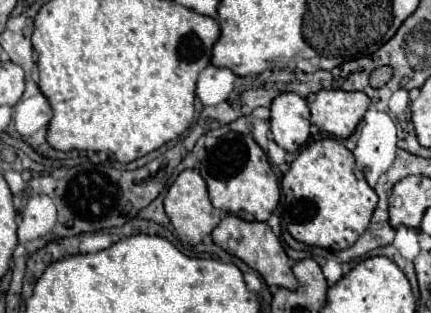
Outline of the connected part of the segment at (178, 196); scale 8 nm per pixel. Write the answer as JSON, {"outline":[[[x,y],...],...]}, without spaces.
{"outline":[[[195,169],[181,171],[179,177],[175,179],[175,183],[169,187],[169,191],[165,195],[165,213],[171,219],[177,235],[183,241],[187,241],[189,245],[201,243],[203,237],[209,235],[219,225],[219,221],[221,221],[221,211],[211,205],[209,195],[207,195],[205,179]]]}

